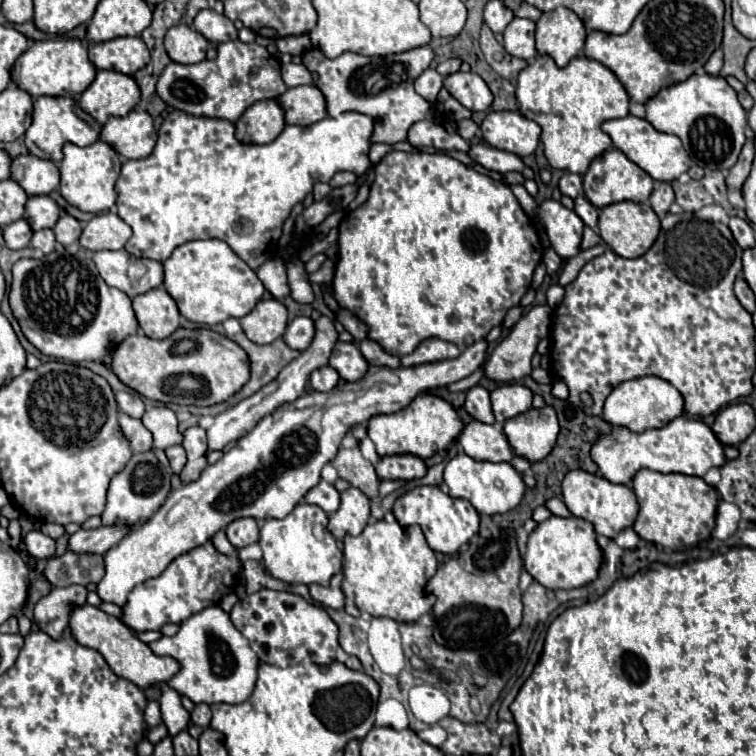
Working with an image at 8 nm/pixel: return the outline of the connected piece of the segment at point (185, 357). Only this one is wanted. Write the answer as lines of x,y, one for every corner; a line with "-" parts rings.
177,329
167,339
149,339
143,333
127,337
121,345
117,345
113,351
113,363
111,369
115,375
135,389
137,393
153,399
163,401
163,389
161,381
171,375
201,375
209,381
209,399
203,399
203,405
217,405
227,399
231,399
251,377
251,361
245,353
245,349
231,341
229,337
215,333
211,329

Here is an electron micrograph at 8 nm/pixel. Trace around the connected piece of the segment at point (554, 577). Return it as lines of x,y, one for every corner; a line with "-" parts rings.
555,517
539,523
527,539
527,549
523,555
523,565
529,575
547,589
575,589
597,579
597,569
601,565
601,549
595,541
595,531
589,521
579,517

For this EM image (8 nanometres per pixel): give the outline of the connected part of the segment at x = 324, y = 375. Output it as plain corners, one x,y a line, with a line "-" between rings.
325,365
321,369
315,369
311,373
311,379
309,379
311,389
313,391
319,391
319,393
325,393
325,391
335,389
337,383
339,383
339,373
333,367
329,367
329,365

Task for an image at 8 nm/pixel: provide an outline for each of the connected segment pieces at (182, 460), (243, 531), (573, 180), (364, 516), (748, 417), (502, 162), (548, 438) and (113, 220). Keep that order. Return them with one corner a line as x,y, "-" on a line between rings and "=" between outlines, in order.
171,445
171,447
167,447
167,449
165,449
165,455
167,455
169,463
171,463
173,473
181,473
181,469
183,469
183,467
185,467
185,463
187,463
185,449
183,449
181,445
=
241,517
241,519
235,519
227,525
225,529
227,533
227,539
231,541
231,545
235,549
241,549
245,545
251,545
251,543
257,543
259,539
259,525
253,517
=
565,173
559,179
559,189
563,195
569,195
571,199
575,199
581,193
581,175
577,173
=
349,487
341,493
341,507
329,515
327,529
335,539
343,539
349,535
359,535
369,521
369,497
357,489
=
735,403
717,413
713,423
713,433
723,445
737,447
755,429
755,411
747,403
=
471,145
471,159
475,159
479,165
483,165
489,171
497,173
509,173
509,171
523,171
525,163
519,155
495,149
491,145
=
551,405
529,409
527,413
507,419
503,433
507,433
507,441
511,441
513,453
523,455
529,461
541,461
551,453
557,441
557,413
=
117,213
95,215
79,237
79,245
87,251
117,251
123,249
131,237
131,227

